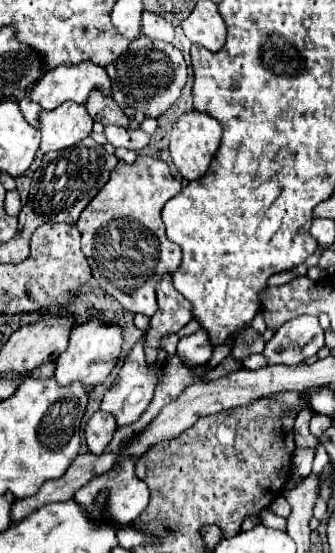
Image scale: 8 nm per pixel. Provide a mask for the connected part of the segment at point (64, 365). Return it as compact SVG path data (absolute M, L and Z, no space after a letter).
M88 319L72 329L70 345L68 349L58 357L54 379L60 385L70 385L72 381L82 381L84 387L94 387L102 383L110 371L114 369L118 357L122 351L122 327L120 325L108 325L100 319Z

